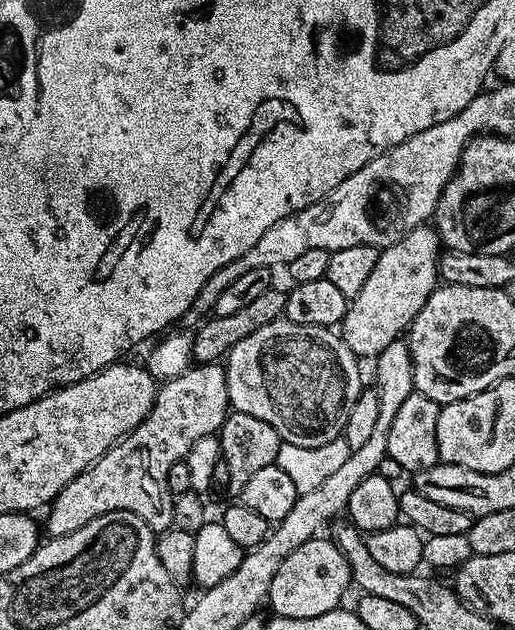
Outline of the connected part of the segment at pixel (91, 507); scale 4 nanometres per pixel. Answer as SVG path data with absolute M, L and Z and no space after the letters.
M192 364L181 375L162 382L155 394L155 402L145 420L123 440L109 450L101 459L97 459L73 483L69 483L56 495L47 513L45 533L48 538L61 535L73 535L77 527L85 527L89 519L97 519L97 515L105 515L109 511L133 511L133 515L141 515L145 523L156 534L164 533L172 528L173 494L169 491L169 467L173 463L184 460L187 452L197 443L197 439L216 436L219 428L225 423L229 412L229 391L227 390L227 370L222 364Z

